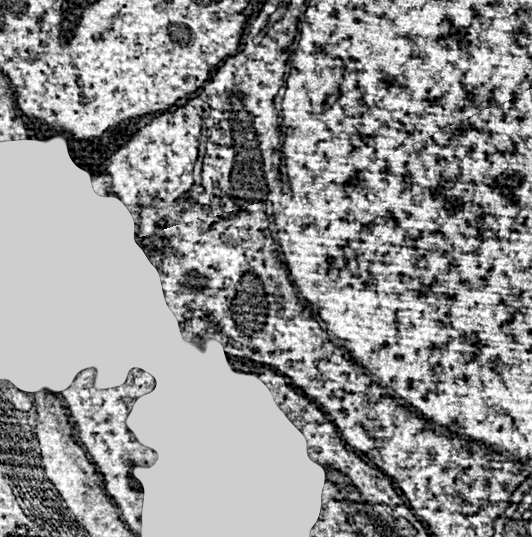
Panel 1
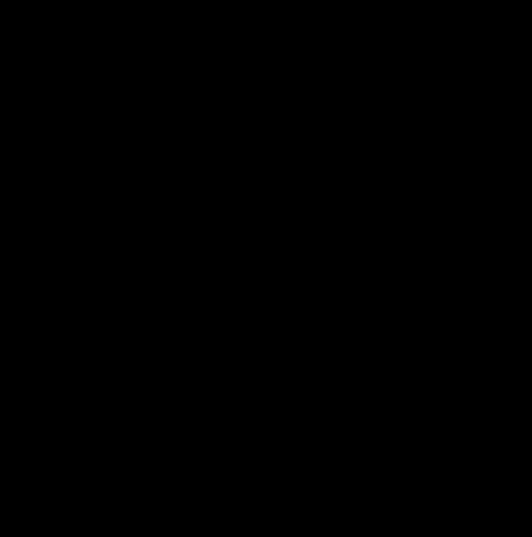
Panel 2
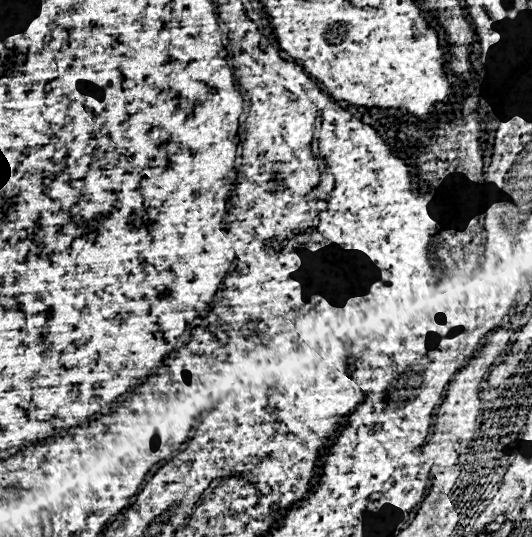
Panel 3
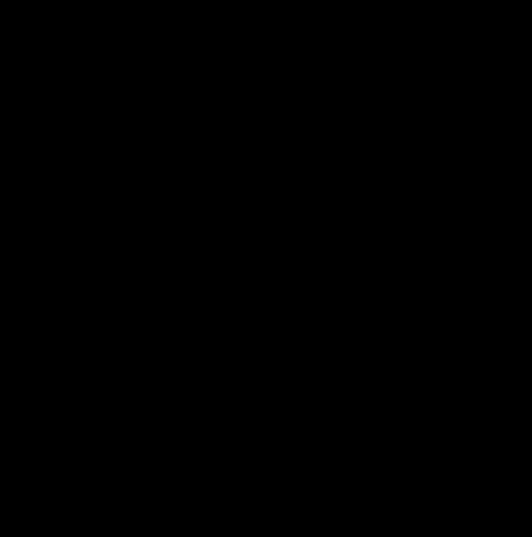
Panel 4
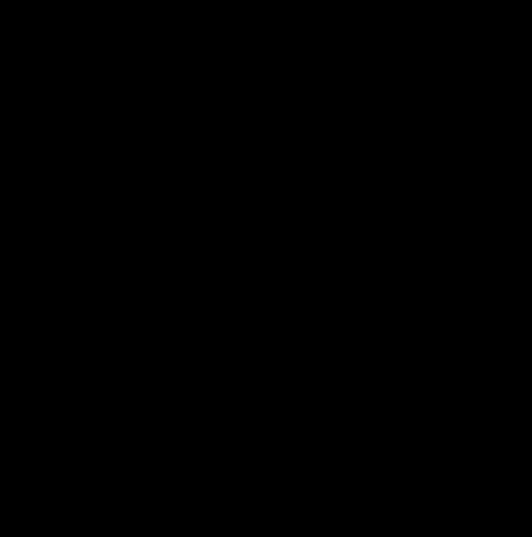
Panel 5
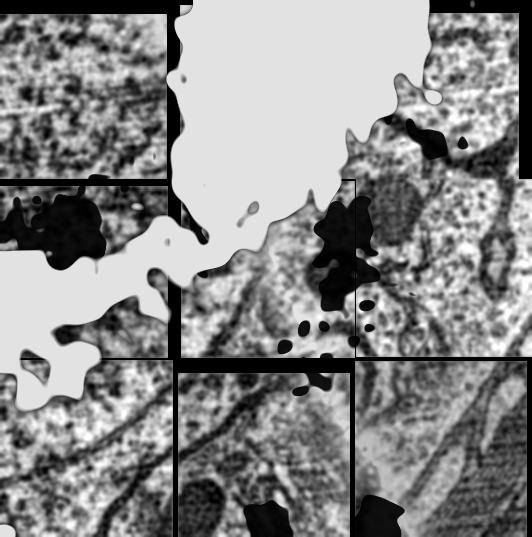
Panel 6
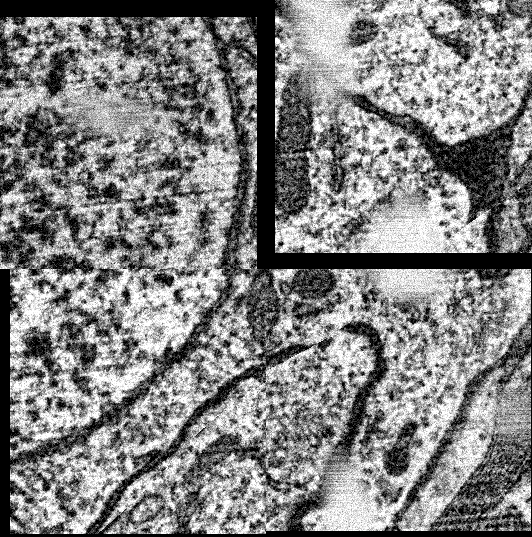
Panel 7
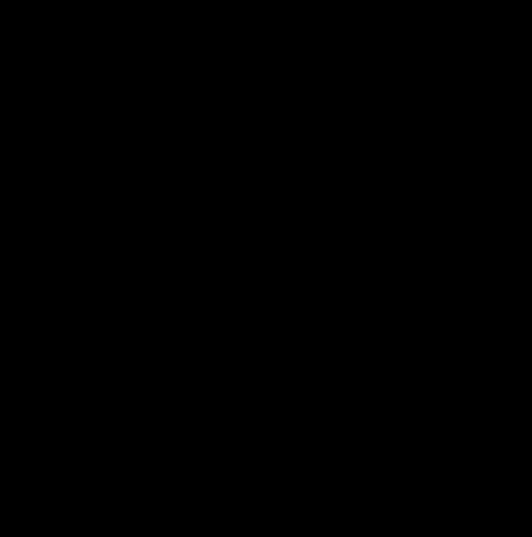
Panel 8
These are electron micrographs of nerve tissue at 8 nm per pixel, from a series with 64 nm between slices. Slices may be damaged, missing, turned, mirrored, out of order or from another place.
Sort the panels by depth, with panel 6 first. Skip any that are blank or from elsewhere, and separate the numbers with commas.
6, 7, 1, 3

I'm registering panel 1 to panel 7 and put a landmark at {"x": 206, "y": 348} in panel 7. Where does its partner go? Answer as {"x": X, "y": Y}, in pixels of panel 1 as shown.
{"x": 311, "y": 345}

